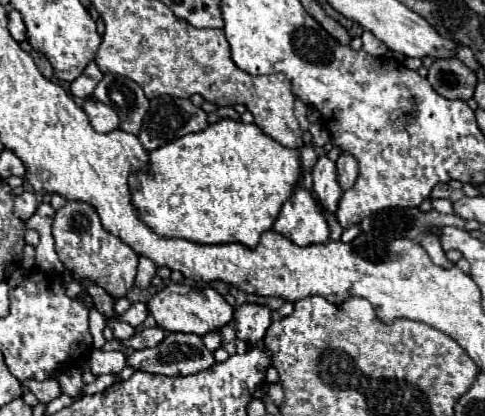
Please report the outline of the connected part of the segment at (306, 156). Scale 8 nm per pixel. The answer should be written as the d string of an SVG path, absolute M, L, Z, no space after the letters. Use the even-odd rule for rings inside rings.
M309 144L309 146L303 146L303 148L301 148L301 162L303 162L303 168L305 168L305 170L311 170L313 164L315 164L315 160L317 160L317 154L315 154L313 146L311 146L311 144Z

